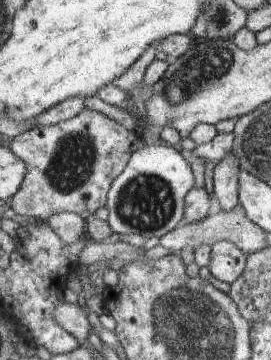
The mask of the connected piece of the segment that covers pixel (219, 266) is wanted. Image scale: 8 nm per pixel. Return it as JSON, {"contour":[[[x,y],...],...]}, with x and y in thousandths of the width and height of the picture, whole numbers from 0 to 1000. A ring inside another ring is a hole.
{"contour":[[[852,669],[801,672],[782,683],[775,761],[815,783],[856,792],[875,783],[915,725],[915,711]]]}

